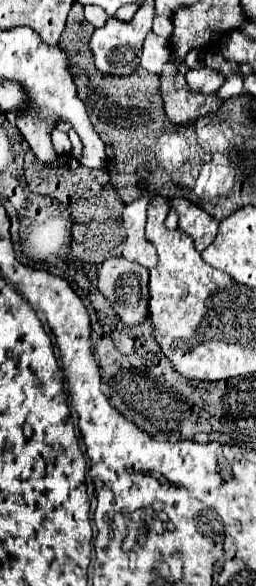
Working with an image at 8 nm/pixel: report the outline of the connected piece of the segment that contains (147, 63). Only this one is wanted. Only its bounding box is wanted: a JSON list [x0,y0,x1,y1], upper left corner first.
[141,33,167,73]

